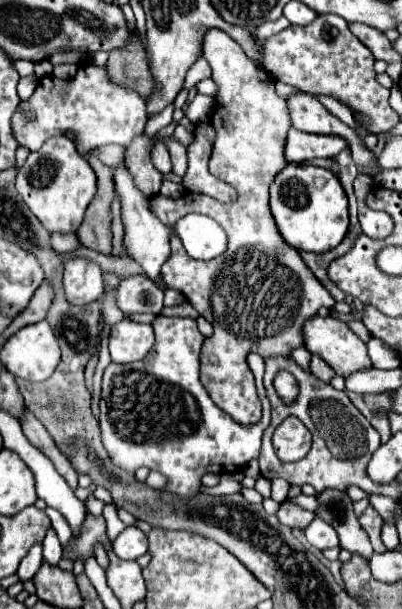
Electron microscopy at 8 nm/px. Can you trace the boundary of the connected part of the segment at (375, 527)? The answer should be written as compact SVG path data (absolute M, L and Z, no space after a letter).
M369 506L361 516L359 516L359 522L363 526L363 530L369 534L371 538L371 544L373 544L373 550L375 552L385 552L385 544L381 542L381 524L383 524L383 518L377 514L377 510L373 506Z

